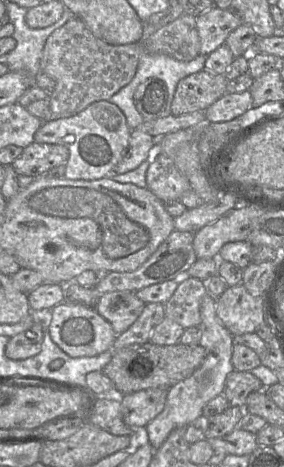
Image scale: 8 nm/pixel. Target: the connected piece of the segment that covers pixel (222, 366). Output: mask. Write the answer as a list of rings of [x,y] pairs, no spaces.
[[[207,293],[200,304],[200,317],[198,328],[201,338],[198,345],[206,350],[206,356],[191,376],[167,389],[163,410],[144,427],[148,442],[154,449],[158,449],[174,429],[186,427],[198,418],[204,406],[223,393],[226,378],[234,371],[231,363],[233,335],[222,325],[216,315],[216,298]]]

